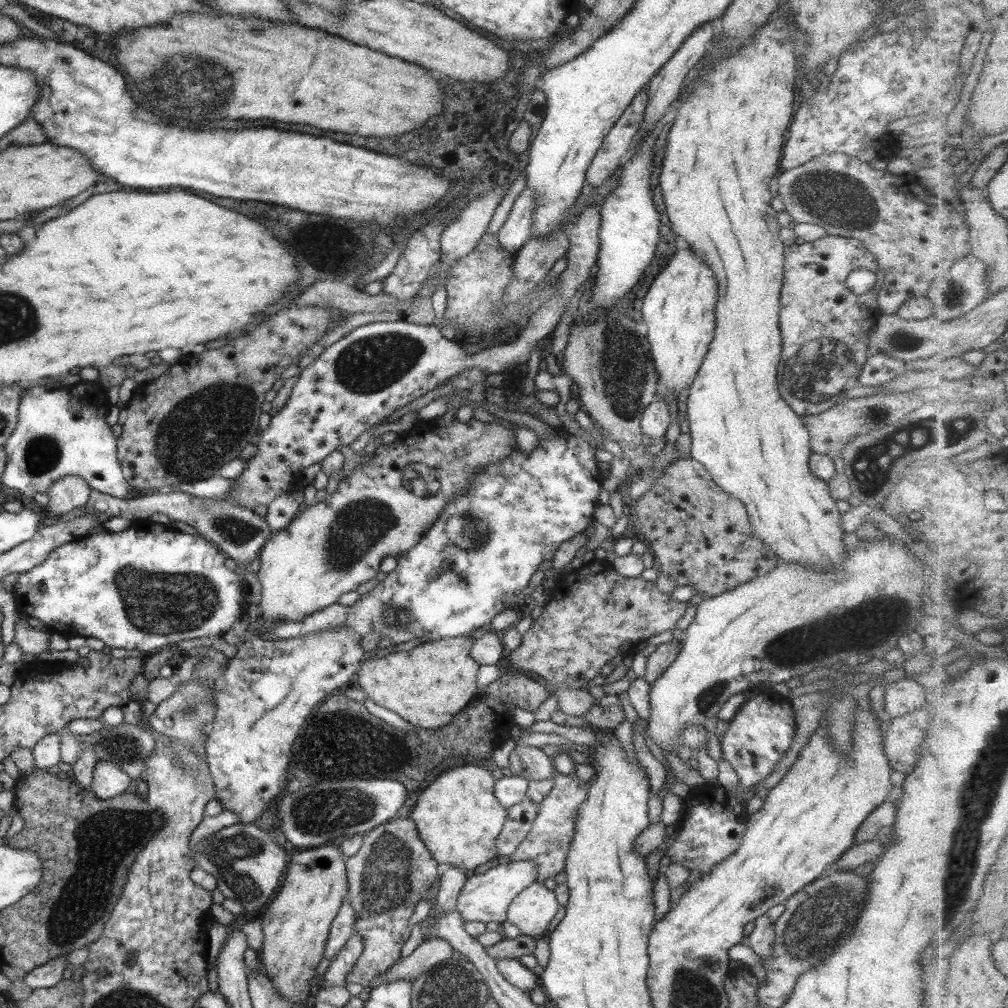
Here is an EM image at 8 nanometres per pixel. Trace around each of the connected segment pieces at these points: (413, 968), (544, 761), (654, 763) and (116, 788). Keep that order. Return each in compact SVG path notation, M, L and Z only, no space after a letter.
M443 938L425 939L408 957L402 957L390 970L376 977L376 984L397 980L411 980L430 970L434 965L446 962L453 955L451 944Z
M519 744L510 754L507 768L513 776L520 776L528 782L552 779L555 772L551 757L546 756L541 748Z
M640 718L636 724L637 727L633 729L632 745L636 752L636 758L640 762L644 772L648 775L649 784L651 786L650 792L654 795L659 795L662 792L662 786L667 781L666 768L658 761L646 746L644 740L643 723L647 721Z
M98 761L94 768L92 785L90 785L89 789L99 799L107 800L126 793L131 779L117 765L105 761Z

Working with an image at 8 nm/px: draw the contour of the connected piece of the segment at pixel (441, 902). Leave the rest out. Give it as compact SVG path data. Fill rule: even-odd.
M455 866L441 868L438 876L438 894L435 898L435 908L452 912L455 910L458 897L467 882L466 873Z

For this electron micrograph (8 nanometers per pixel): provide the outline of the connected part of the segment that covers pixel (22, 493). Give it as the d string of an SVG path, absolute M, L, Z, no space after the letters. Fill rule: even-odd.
M81 381L77 384L60 388L42 388L42 385L40 385L26 389L26 394L21 396L20 420L17 422L17 428L9 440L3 445L7 454L7 463L1 477L2 482L5 482L8 491L10 491L14 497L19 497L19 499L33 499L37 492L46 493L50 488L50 485L54 481L57 481L61 476L78 475L86 480L92 489L97 490L102 494L124 499L126 494L132 491L132 487L126 482L117 457L117 436L112 433L112 429L110 429L111 426L106 423L106 417L108 416L109 409L113 404L110 395L111 393L109 391L105 390L98 382L94 381Z

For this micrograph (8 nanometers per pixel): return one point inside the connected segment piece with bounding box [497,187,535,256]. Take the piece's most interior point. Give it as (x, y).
(515, 233)

